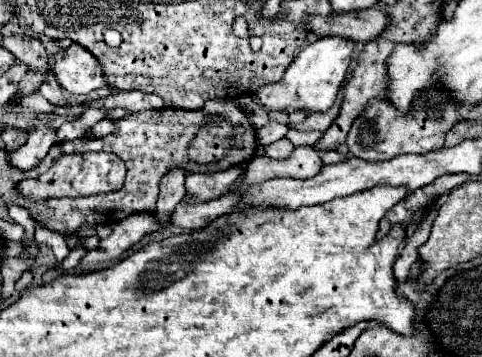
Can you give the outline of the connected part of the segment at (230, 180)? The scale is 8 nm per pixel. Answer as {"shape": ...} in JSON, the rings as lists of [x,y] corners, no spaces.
{"shape":[[[230,167],[218,173],[194,173],[186,177],[186,195],[182,199],[184,205],[208,203],[212,199],[222,197],[230,191],[230,185],[240,181],[244,171],[240,167]]]}

